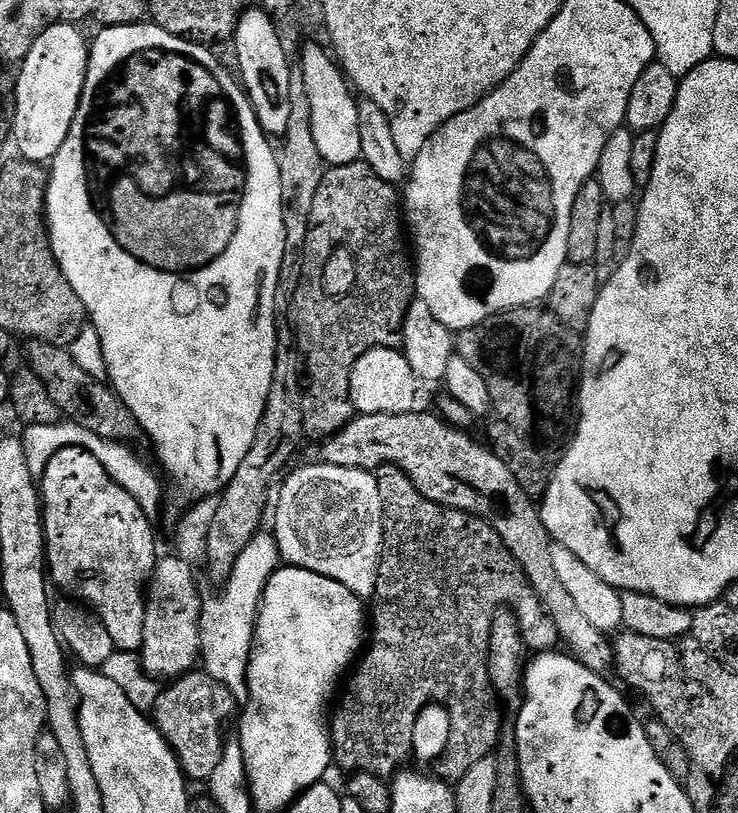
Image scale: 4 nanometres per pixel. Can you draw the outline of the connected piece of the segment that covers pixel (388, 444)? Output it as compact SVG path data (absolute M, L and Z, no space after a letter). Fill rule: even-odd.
M413 410L402 414L357 415L342 430L338 430L321 443L324 445L316 452L315 463L369 470L378 469L384 464L393 464L412 479L412 485L428 501L484 517L485 522L502 538L506 550L510 550L510 554L516 559L516 565L524 572L524 577L527 578L528 585L532 587L533 594L540 599L540 605L548 611L548 616L560 631L560 640L562 644L565 644L563 647L591 672L607 673L607 668L609 671L614 664L609 637L600 632L598 626L590 626L590 622L586 622L585 616L578 611L578 606L566 594L562 582L556 577L554 565L551 564L550 559L552 549L550 537L546 526L540 521L540 510L534 503L533 497L526 494L510 468L487 445L476 442L437 413L430 414L420 411Z

